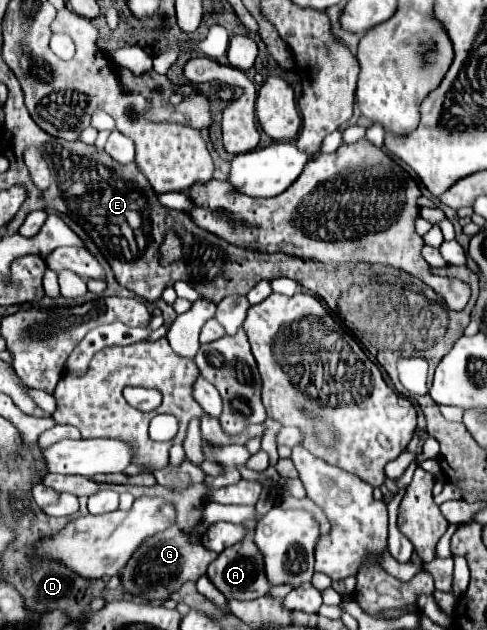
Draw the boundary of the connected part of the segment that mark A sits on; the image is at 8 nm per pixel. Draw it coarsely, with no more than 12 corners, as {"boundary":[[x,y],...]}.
{"boundary":[[249,535],[207,577],[227,599],[259,599],[271,583]]}

